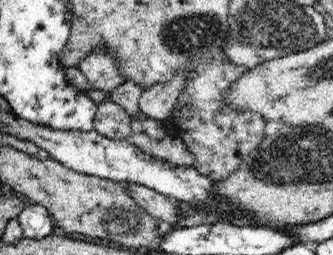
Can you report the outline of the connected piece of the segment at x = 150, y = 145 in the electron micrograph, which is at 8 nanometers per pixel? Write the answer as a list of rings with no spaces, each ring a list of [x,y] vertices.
[[[145,131],[133,133],[130,136],[130,140],[142,152],[147,152],[156,158],[163,158],[164,160],[178,164],[178,167],[192,167],[194,164],[194,159],[186,151],[186,147],[182,145],[182,141],[171,134],[167,134],[161,143],[149,137]]]

